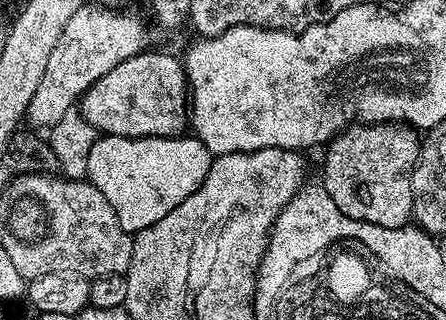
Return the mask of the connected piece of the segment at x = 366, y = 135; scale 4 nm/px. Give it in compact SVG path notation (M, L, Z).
M352 123L341 134L336 135L330 143L326 144L325 152L327 151L327 156L323 159L321 186L329 193L329 197L333 197L333 201L337 204L337 209L341 209L341 213L345 213L345 217L356 219L357 221L365 221L369 225L381 225L385 229L408 226L413 219L413 169L419 160L420 146L420 132L414 127L407 126L406 123Z

